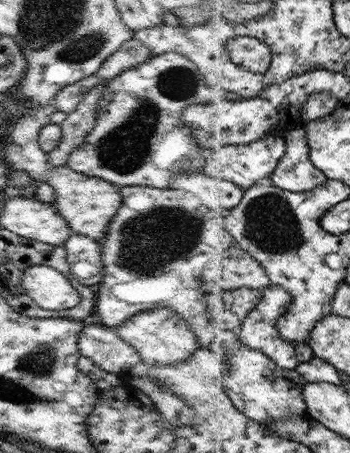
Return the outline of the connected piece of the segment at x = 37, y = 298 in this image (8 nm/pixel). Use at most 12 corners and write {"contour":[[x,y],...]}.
{"contour":[[47,265],[25,268],[26,295],[49,314],[80,301],[70,279]]}

